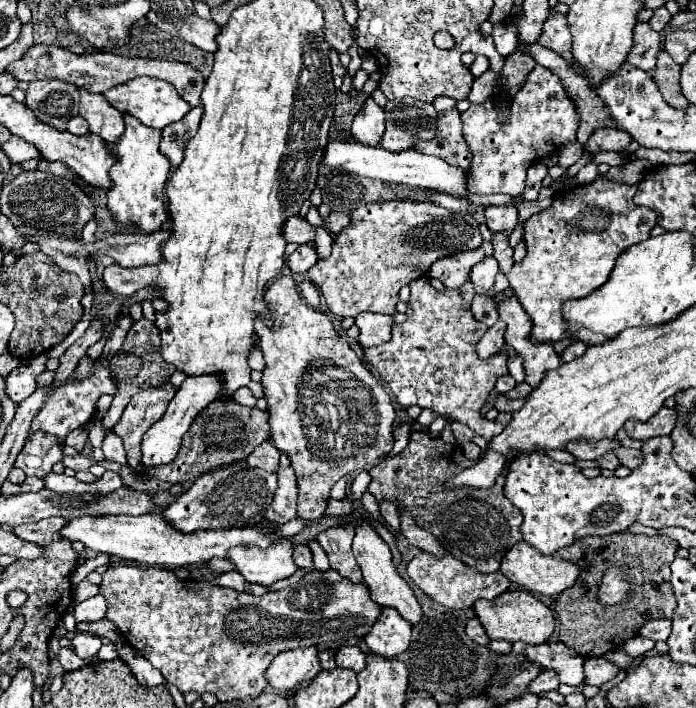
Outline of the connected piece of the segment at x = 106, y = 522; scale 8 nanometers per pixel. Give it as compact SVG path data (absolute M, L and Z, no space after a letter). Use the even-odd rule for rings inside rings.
M105 515L105 517L77 517L65 523L59 531L69 541L81 541L87 549L97 553L115 555L125 561L147 563L149 567L163 565L169 569L185 567L185 565L199 565L209 561L211 557L227 557L227 551L237 545L257 545L267 547L269 543L277 541L271 535L271 529L205 529L193 533L181 533L173 529L161 515Z

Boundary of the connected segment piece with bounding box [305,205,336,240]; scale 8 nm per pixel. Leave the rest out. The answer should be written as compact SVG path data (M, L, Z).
M313 205L309 207L309 211L307 211L307 215L305 215L305 217L307 217L307 221L309 221L313 227L323 227L331 235L332 240L335 239L336 233L329 231L329 229L325 227L323 219L321 219L321 215L319 215L319 211L317 211Z

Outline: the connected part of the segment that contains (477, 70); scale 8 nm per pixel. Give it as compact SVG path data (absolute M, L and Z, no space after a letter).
M475 55L475 61L473 61L473 65L469 69L471 69L473 77L479 77L489 69L489 59L485 55Z

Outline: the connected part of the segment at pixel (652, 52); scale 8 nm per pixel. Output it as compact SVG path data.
M637 23L633 29L633 47L627 55L627 63L639 67L643 71L651 71L655 67L657 51L661 49L661 37L647 23Z

